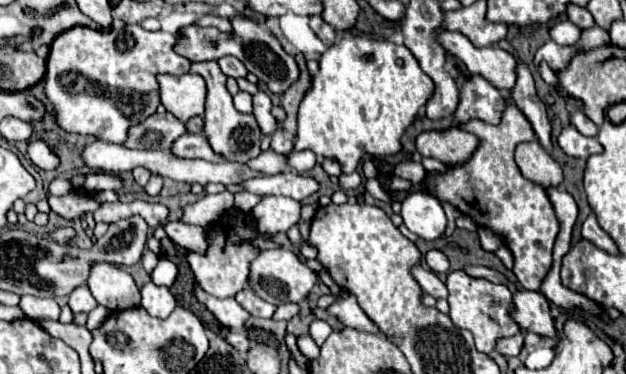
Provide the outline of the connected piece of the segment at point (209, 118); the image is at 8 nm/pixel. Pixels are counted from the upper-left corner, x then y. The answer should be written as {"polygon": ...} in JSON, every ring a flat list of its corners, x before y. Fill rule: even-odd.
{"polygon":[[204,61,204,63,192,63,190,73,198,73,204,77,208,85,208,99,206,99,206,113,204,113,204,133,214,153,222,155,226,161,236,163,248,163,250,159,258,157,260,151,260,139,262,131,256,123,254,115,246,115,236,111,232,103,232,95,226,91,226,75,220,71,216,61]]}

